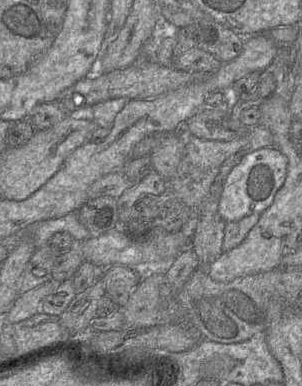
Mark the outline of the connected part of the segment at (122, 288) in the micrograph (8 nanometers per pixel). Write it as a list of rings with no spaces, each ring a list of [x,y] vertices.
[[[114,265],[108,267],[103,275],[105,294],[119,307],[123,307],[141,279],[141,276],[128,266]]]

